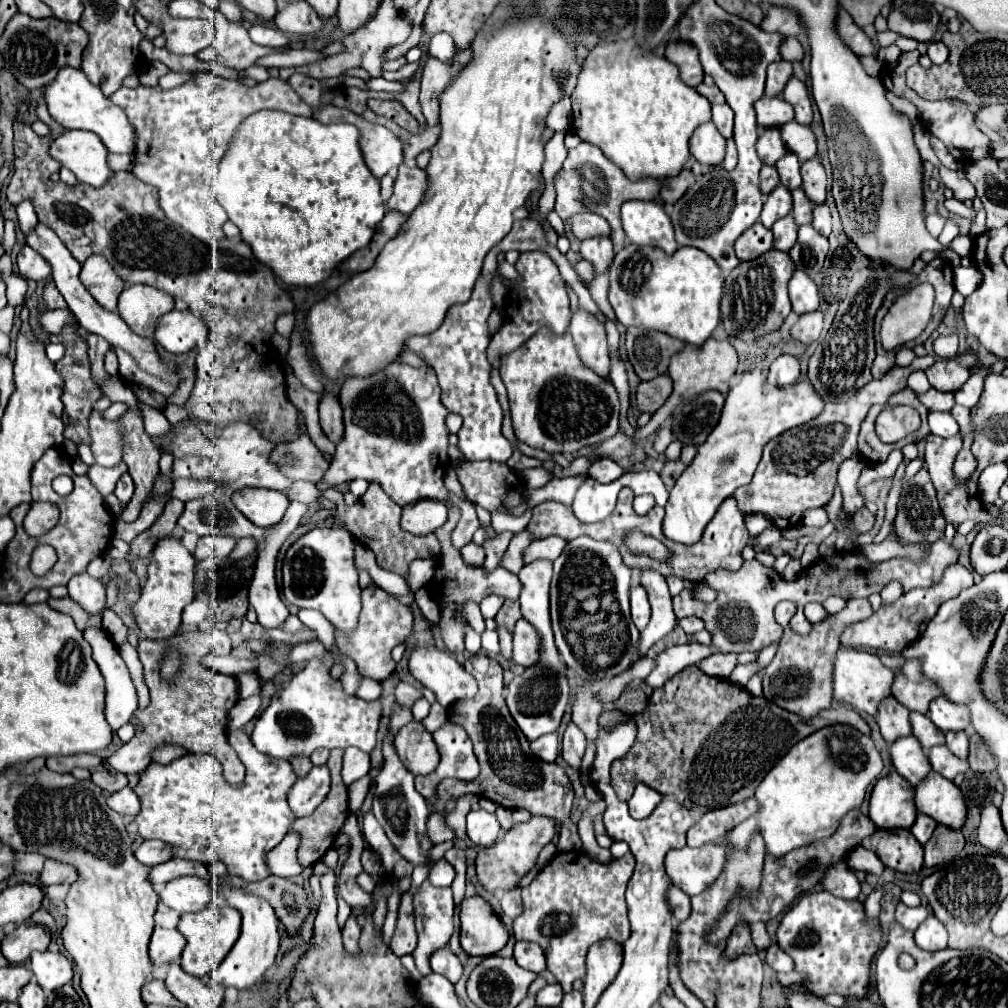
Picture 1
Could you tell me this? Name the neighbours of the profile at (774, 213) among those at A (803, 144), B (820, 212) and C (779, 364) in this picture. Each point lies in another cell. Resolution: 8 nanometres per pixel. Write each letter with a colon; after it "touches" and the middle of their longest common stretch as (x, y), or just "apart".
A: apart
B: apart
C: apart

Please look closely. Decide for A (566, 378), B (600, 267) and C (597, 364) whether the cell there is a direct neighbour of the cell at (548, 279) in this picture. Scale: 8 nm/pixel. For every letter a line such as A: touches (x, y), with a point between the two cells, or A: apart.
A: touches (527, 340)
B: apart
C: touches (569, 323)

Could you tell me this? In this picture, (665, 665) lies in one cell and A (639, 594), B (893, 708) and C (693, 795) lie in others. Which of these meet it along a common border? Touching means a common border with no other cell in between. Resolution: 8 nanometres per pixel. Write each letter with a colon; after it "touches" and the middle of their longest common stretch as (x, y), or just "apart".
A: apart
B: apart
C: touches (675, 675)

